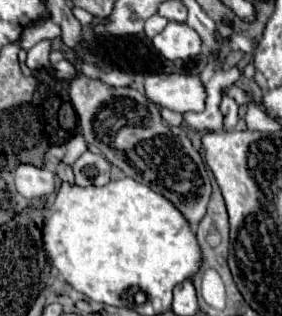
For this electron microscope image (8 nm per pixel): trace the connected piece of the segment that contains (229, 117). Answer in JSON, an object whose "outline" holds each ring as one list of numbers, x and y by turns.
{"outline":[[222,95,222,103,220,103,220,109,222,109,222,115,224,115,224,129,234,129,234,125,238,123,238,103,228,97,228,95]]}

